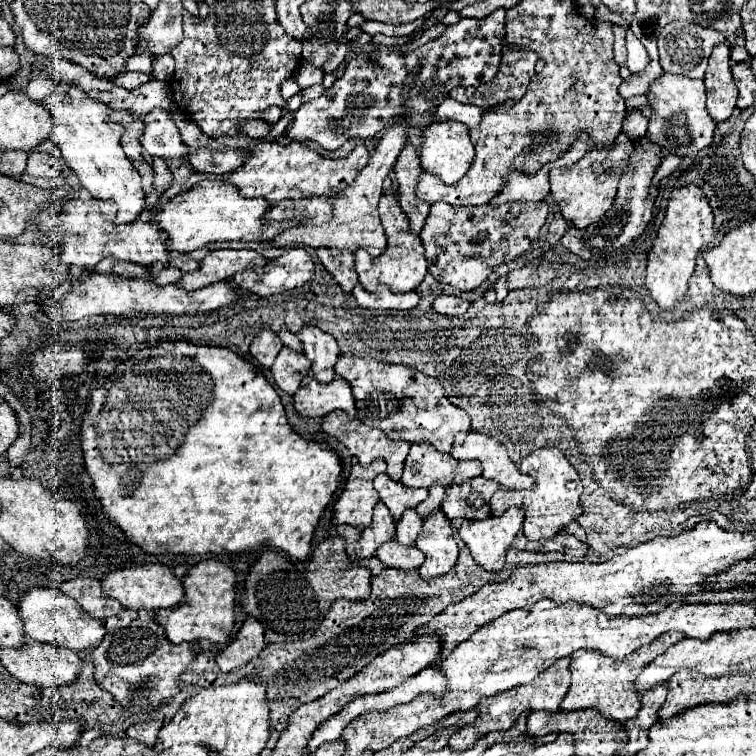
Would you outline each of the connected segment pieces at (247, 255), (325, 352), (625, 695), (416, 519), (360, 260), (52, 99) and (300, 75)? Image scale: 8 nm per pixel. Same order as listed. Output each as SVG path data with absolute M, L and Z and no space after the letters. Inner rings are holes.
M221 249L221 251L211 251L203 263L201 269L183 275L179 279L179 287L187 291L195 291L199 287L207 287L217 281L225 281L233 277L235 273L241 273L245 269L259 269L265 267L265 259L257 251L247 251L247 249Z
M303 327L297 333L299 341L303 343L303 353L311 361L311 373L319 383L331 383L335 379L333 365L339 357L339 347L335 339L321 331L319 327Z
M669 631L663 635L663 639L655 639L655 643L641 647L639 651L633 651L631 655L623 659L611 659L605 657L599 651L575 651L573 663L571 663L571 687L565 695L561 709L563 711L577 711L577 709L597 709L605 719L625 723L627 719L633 719L641 707L641 693L635 691L635 679L643 671L645 665L649 665L657 655L667 651L673 643L681 641L685 635L679 635L679 631Z
M415 509L405 511L401 521L397 523L397 535L395 535L397 541L403 545L413 545L421 531L421 525L423 525L423 519L417 515Z
M391 189L383 191L383 195L381 195L379 215L381 215L381 223L383 223L385 235L387 235L387 249L379 257L371 257L365 249L357 250L357 253L355 253L355 267L357 267L359 283L367 291L373 291L377 285L383 283L393 293L409 293L409 291L419 287L419 283L423 281L423 277L427 273L427 259L423 255L425 253L423 243L413 231L409 231L411 229L409 219L403 213L403 209L399 207L399 201L397 201L397 197Z
M61 79L55 81L55 91L41 101L41 105L49 109L55 119L51 139L61 149L67 167L79 177L81 185L91 193L93 199L107 199L117 203L119 213L115 223L131 223L145 207L145 191L141 187L141 175L133 169L131 161L123 153L123 147L119 145L123 127L109 119L111 109L105 103L87 97L81 87L75 87L75 83L65 83Z
M303 63L299 67L299 71L295 73L295 79L301 87L309 87L309 85L315 85L315 83L321 83L323 79L323 71L321 69L315 69L311 63Z

